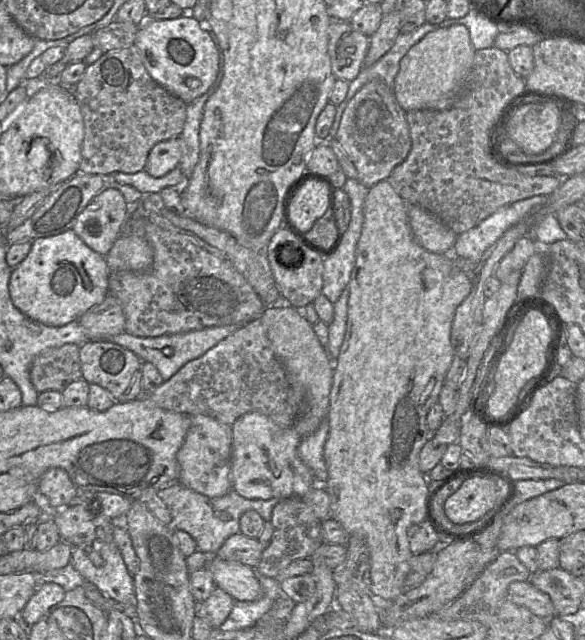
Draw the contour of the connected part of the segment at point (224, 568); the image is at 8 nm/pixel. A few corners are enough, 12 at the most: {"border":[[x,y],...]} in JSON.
{"border":[[211,556],[207,569],[235,601],[255,601],[262,587],[255,569]]}

